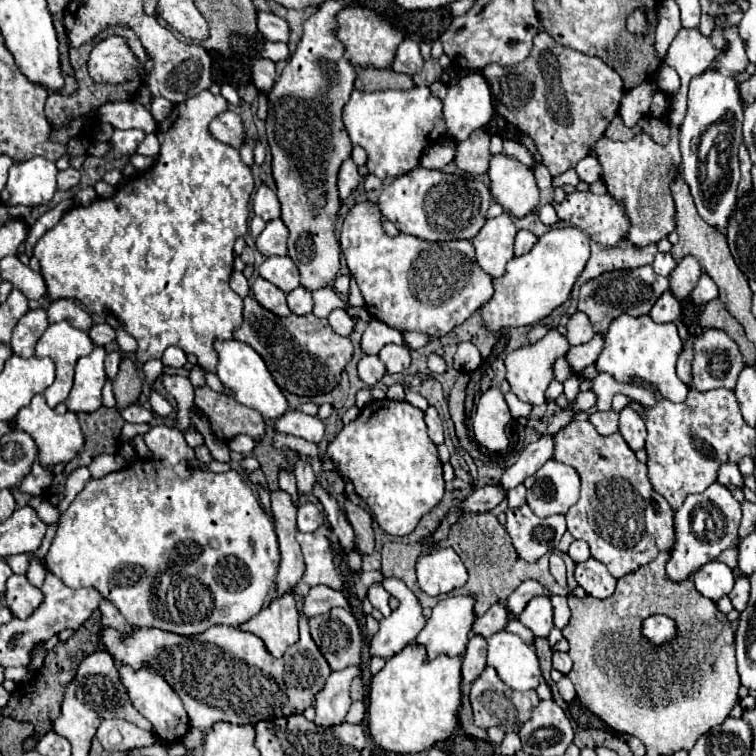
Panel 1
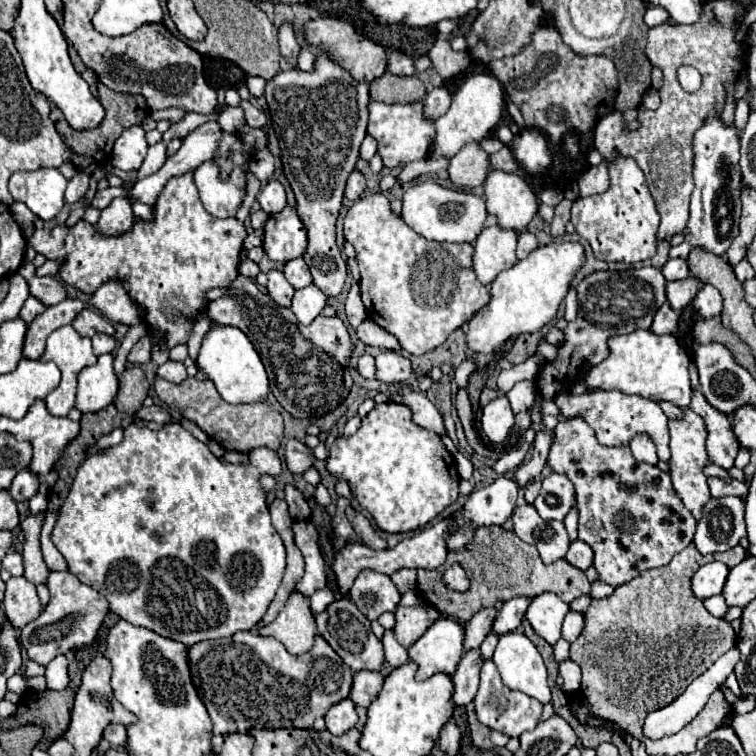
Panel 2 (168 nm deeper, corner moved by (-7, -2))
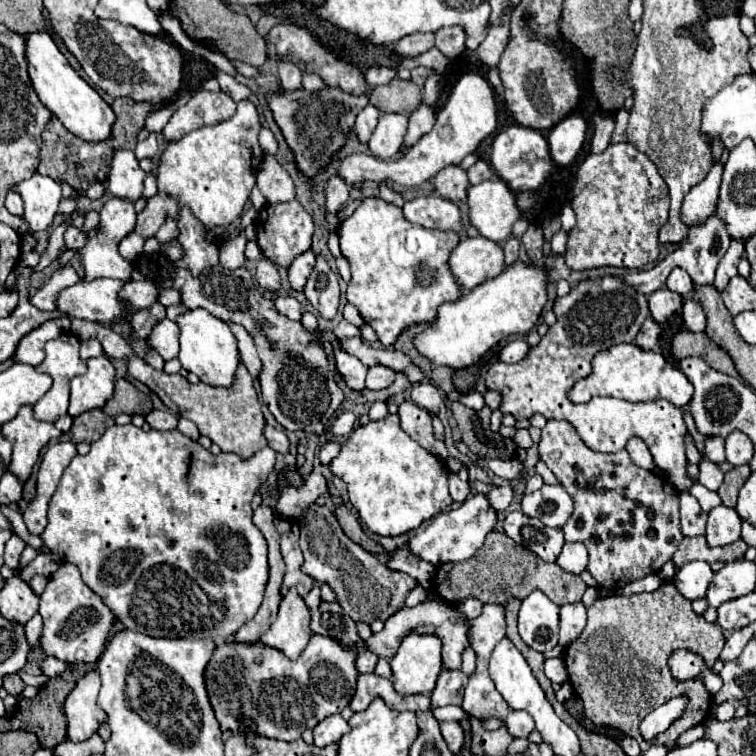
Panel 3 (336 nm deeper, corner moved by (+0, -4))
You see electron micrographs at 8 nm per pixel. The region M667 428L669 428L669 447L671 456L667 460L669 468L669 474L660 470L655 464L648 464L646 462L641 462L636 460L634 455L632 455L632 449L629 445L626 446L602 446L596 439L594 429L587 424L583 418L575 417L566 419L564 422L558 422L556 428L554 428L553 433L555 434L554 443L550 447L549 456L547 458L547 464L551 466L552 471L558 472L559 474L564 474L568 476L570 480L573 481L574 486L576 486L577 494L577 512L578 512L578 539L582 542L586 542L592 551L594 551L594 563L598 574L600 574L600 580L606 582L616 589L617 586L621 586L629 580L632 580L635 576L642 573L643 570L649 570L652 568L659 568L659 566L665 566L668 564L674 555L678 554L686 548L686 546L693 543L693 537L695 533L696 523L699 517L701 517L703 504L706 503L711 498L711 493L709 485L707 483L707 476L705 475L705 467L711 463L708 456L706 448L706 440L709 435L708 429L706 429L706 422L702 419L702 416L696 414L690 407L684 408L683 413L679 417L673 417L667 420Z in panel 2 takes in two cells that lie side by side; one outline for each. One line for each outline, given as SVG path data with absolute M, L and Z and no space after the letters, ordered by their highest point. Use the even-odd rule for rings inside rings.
M690 407L684 408L679 417L667 420L669 428L669 447L671 456L667 460L671 487L675 495L682 500L683 507L691 512L691 516L697 521L701 517L703 504L711 498L705 467L711 463L706 448L706 440L709 435L706 422L702 416L696 414Z
M575 417L558 422L553 433L554 443L550 447L547 464L552 467L552 471L568 476L576 486L578 539L586 542L594 551L593 565L602 582L616 589L643 570L665 566L674 555L693 543L697 521L675 495L669 474L655 464L636 460L629 445L602 446L596 439L594 429L583 418Z

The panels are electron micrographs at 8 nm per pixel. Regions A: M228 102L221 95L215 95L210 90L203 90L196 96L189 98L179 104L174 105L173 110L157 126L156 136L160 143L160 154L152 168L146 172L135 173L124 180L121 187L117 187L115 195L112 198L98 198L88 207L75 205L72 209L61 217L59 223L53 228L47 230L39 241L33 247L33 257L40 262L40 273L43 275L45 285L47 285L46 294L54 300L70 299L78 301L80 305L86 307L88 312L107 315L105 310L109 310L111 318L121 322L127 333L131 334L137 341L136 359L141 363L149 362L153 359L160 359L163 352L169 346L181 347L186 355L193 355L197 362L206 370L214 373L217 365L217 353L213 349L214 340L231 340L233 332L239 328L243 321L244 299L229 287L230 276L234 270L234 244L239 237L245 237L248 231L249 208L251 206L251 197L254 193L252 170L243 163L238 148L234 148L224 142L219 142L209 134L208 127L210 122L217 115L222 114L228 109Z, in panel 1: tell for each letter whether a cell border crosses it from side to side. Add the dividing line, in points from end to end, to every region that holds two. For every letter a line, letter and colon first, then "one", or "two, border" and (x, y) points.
A: one

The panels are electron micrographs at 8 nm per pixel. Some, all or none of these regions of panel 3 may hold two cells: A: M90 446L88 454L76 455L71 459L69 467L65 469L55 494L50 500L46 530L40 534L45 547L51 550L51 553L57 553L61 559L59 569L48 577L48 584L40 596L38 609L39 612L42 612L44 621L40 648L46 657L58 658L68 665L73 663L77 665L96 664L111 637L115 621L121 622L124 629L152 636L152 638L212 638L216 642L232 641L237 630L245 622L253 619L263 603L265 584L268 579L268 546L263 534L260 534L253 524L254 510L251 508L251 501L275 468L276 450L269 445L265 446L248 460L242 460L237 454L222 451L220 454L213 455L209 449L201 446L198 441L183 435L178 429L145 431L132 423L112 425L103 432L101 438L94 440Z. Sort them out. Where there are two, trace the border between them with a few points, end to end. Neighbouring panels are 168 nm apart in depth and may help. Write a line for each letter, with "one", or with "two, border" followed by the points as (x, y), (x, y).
A: two, border (61, 562), (69, 561), (78, 569), (82, 580), (102, 600), (116, 620)

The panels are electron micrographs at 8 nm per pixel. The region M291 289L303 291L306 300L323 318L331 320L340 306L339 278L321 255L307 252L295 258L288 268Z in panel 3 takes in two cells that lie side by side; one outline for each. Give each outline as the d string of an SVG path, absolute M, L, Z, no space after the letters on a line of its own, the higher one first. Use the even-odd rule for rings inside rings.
M307 250L307 252L295 258L291 266L288 268L289 283L291 289L297 292L303 291L305 283L311 276L316 264L316 257L314 252Z
M321 255L315 257L316 264L305 283L303 294L323 318L331 320L337 315L340 306L339 278Z

